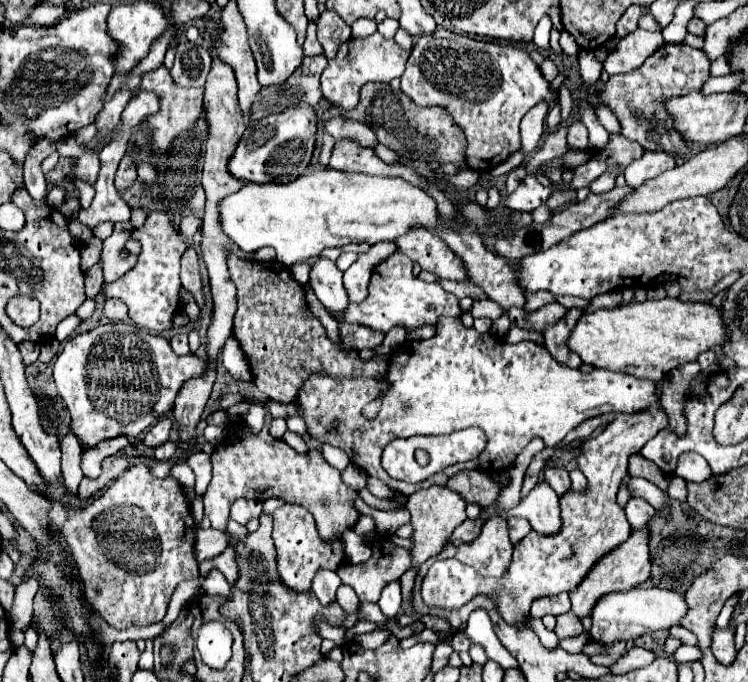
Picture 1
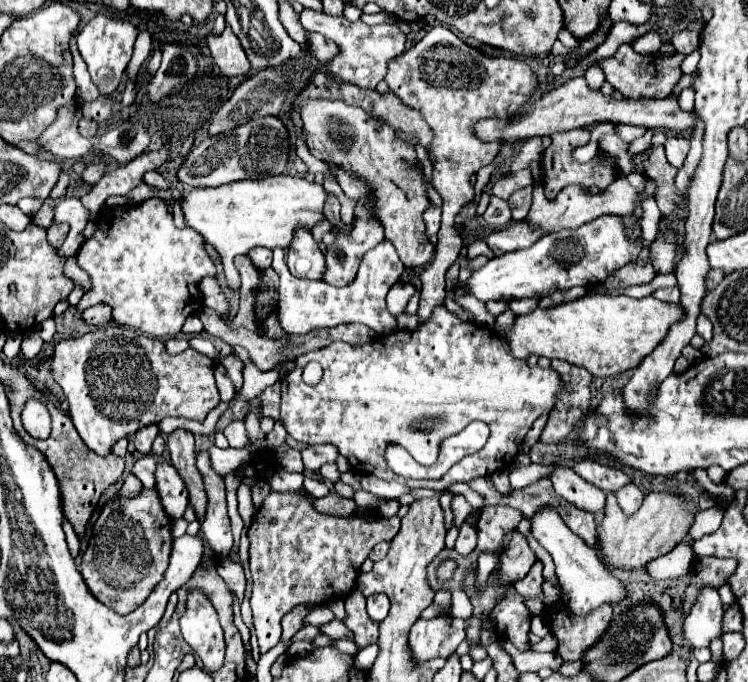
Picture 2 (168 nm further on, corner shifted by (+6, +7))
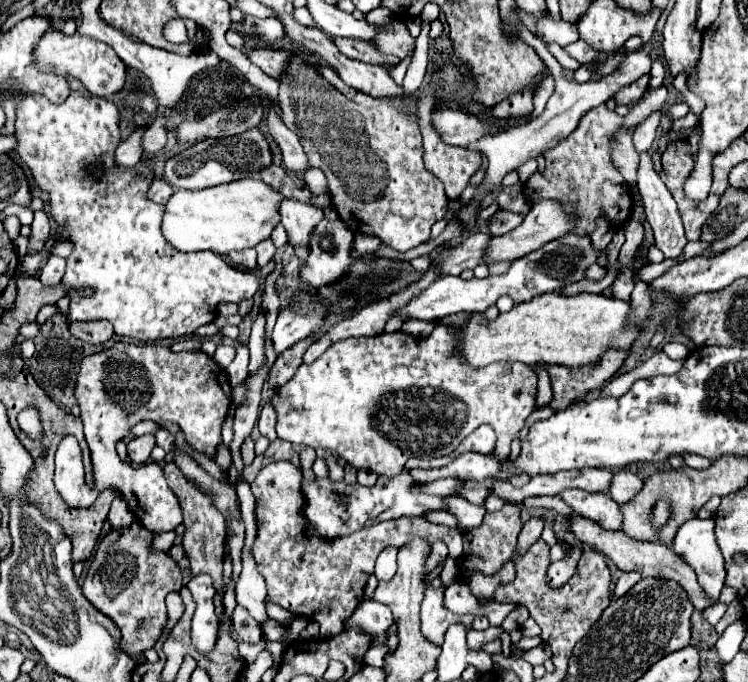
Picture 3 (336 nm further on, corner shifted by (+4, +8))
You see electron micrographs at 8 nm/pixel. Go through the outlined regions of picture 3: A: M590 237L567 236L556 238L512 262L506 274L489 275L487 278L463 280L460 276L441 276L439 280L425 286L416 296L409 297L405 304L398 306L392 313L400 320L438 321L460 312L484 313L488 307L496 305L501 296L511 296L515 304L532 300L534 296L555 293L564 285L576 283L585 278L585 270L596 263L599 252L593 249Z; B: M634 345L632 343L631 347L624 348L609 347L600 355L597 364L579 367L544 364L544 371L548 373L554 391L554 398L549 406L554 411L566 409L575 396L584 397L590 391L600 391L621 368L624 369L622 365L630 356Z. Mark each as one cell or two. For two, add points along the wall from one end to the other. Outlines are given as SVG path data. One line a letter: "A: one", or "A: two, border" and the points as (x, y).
A: one
B: one

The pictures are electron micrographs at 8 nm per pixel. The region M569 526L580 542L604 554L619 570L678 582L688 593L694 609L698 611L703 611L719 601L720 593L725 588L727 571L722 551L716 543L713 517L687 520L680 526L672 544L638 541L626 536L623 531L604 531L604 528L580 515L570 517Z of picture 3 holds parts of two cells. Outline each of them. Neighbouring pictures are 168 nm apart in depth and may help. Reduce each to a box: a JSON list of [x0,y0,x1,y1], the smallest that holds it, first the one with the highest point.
[[569,515,714,611],[670,517,727,602]]

